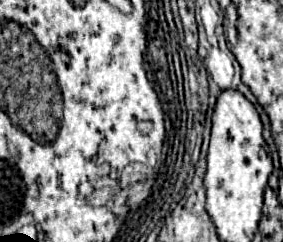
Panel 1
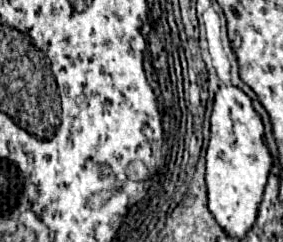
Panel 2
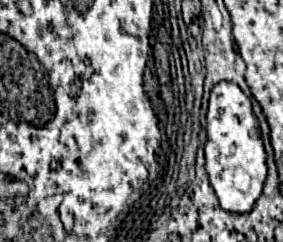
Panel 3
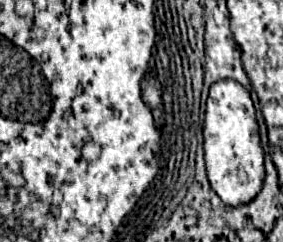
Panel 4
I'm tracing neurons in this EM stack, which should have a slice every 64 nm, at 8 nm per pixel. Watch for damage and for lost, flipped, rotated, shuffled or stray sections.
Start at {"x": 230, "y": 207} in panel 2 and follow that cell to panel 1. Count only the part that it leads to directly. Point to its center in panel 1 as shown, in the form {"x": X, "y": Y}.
{"x": 239, "y": 164}

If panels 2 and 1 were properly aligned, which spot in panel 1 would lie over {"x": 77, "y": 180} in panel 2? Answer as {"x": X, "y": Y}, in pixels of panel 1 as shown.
{"x": 77, "y": 180}

